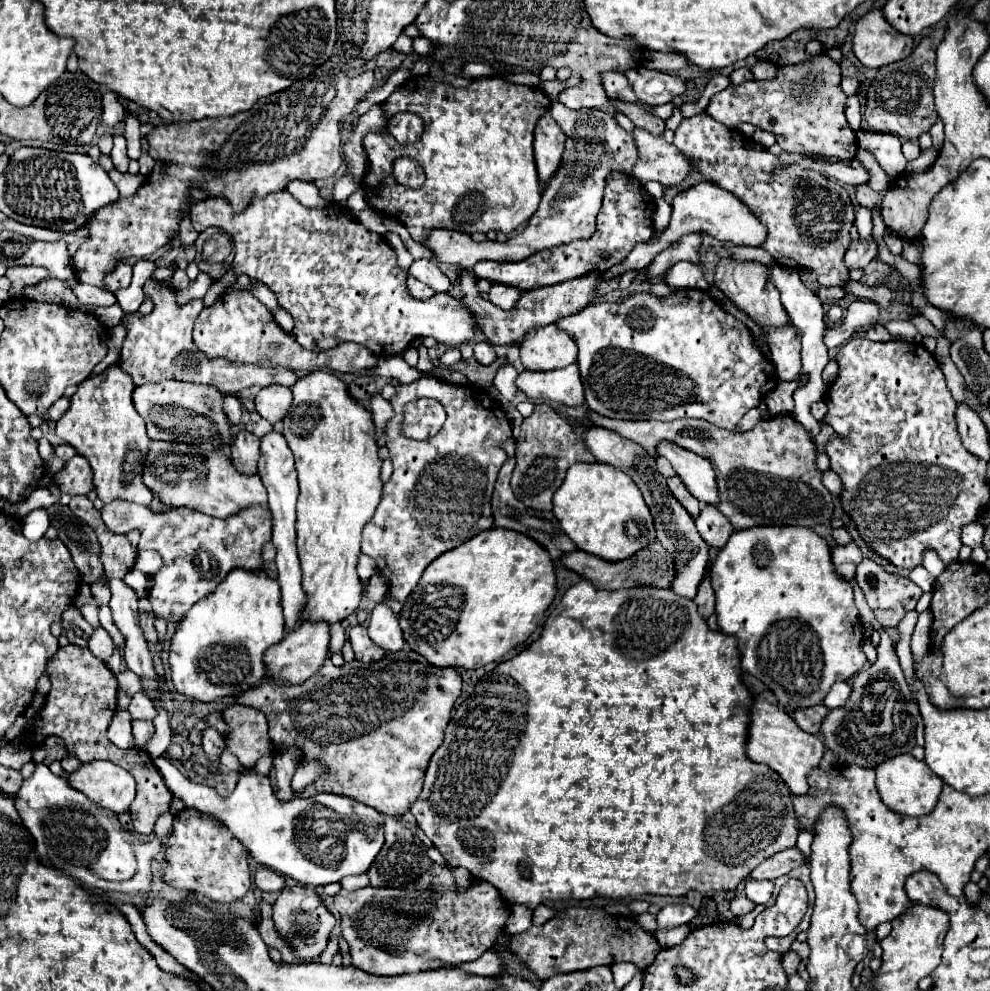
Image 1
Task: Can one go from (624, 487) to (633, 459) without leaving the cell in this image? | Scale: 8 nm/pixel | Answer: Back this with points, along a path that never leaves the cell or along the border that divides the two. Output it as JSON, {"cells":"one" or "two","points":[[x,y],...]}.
{"cells":"two","points":[[596,461],[619,468],[620,471],[631,476],[633,482],[641,489],[645,502],[651,509],[651,514],[654,518],[657,541]]}

